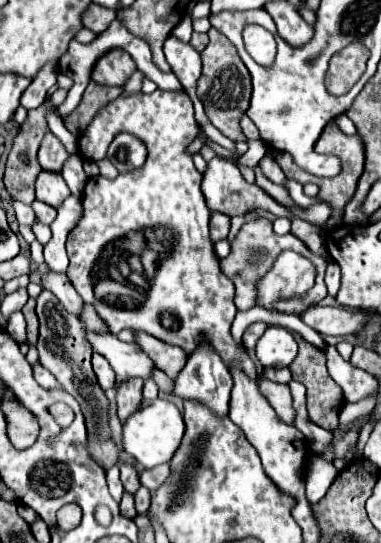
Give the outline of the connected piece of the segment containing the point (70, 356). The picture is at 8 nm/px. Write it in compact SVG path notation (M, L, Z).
M42 291L40 297L36 299L36 313L40 319L40 337L38 337L38 355L40 363L58 379L64 391L68 391L82 407L84 419L86 419L86 429L88 429L88 453L90 457L102 467L110 469L120 463L118 447L112 441L112 431L110 431L110 415L108 415L108 399L98 385L90 357L92 357L92 345L86 339L82 321L76 315L70 315L62 303L50 291Z

